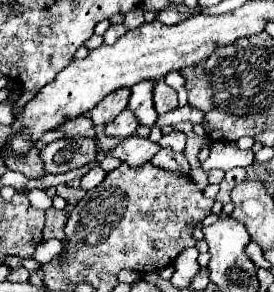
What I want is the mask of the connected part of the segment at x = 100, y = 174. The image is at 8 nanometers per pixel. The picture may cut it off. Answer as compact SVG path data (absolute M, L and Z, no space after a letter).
M97 165L97 167L93 167L89 173L85 173L85 175L83 175L83 179L81 179L81 189L87 189L87 191L89 191L89 189L97 187L97 185L105 179L105 175L107 175L107 173L105 173L99 165Z

